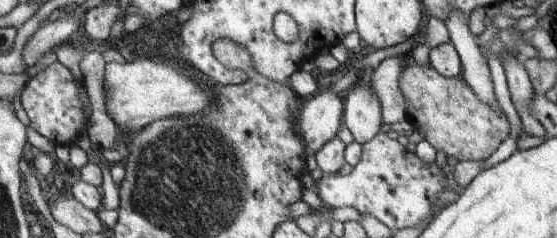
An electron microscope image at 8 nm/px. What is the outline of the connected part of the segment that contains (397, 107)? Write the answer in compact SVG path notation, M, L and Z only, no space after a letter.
M409 57L386 58L368 75L368 84L376 92L382 104L385 124L407 121L406 96L400 90L400 76L408 64Z

